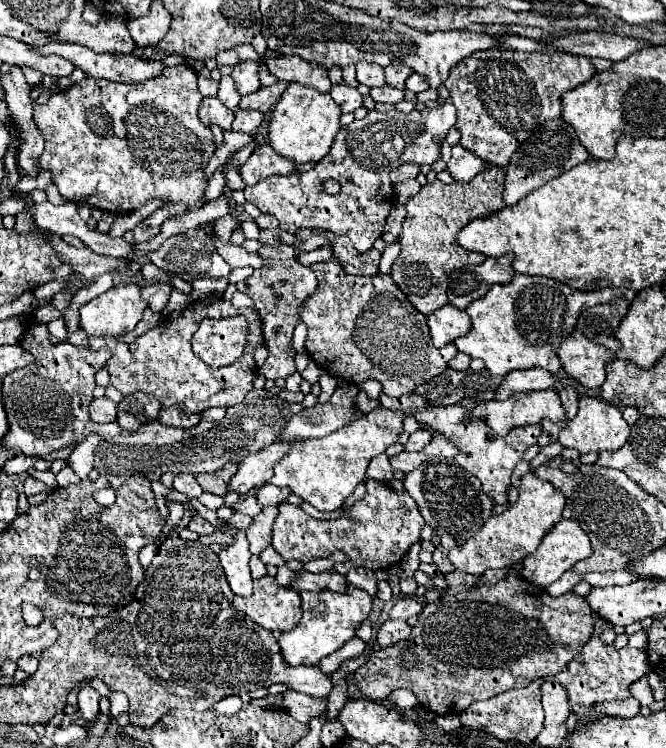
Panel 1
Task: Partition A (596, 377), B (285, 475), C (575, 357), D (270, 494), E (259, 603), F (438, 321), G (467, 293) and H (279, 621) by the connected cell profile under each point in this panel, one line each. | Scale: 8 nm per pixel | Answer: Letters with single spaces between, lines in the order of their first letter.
A C
B
D
E H
F
G

